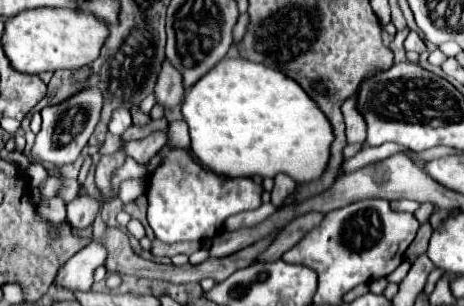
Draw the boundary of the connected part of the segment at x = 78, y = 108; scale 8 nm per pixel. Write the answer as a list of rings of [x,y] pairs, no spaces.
[[[84,89],[76,97],[42,109],[42,129],[36,135],[34,147],[30,151],[30,161],[48,161],[54,165],[68,165],[74,163],[88,143],[96,123],[100,121],[100,109],[102,109],[102,93],[98,89]]]

